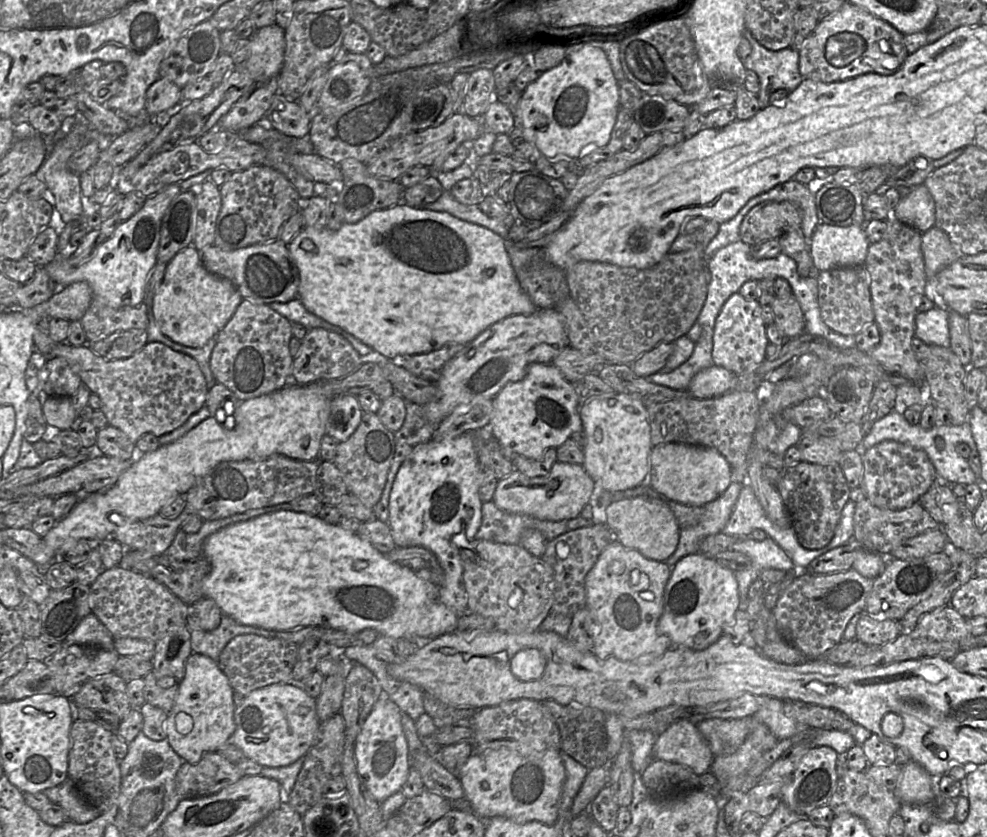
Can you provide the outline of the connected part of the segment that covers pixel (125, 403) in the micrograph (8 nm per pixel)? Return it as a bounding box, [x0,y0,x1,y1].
[48,342,209,443]

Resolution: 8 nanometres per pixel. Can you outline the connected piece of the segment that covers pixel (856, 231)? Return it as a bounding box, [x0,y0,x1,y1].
[809,222,869,272]

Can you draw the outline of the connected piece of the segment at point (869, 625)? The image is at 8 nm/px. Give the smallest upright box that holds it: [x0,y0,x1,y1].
[855,612,901,647]

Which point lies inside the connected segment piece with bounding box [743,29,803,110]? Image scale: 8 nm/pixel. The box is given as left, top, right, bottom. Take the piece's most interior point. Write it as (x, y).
(776, 70)

